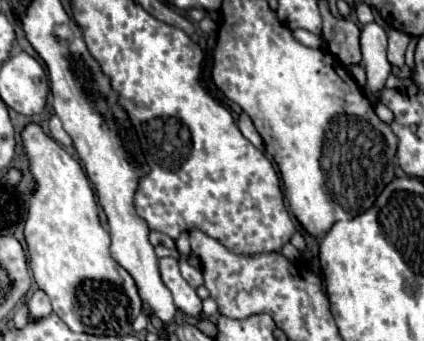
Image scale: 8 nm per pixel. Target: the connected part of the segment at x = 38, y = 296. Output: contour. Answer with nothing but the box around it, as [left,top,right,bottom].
[28,290,52,320]

